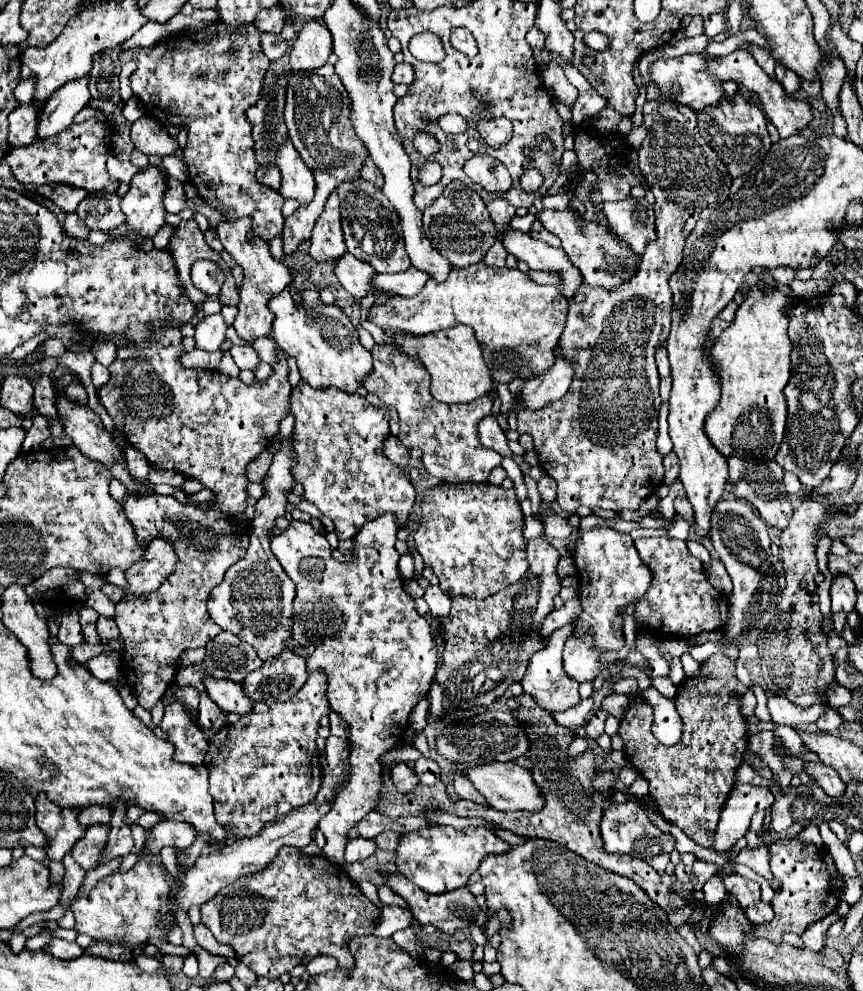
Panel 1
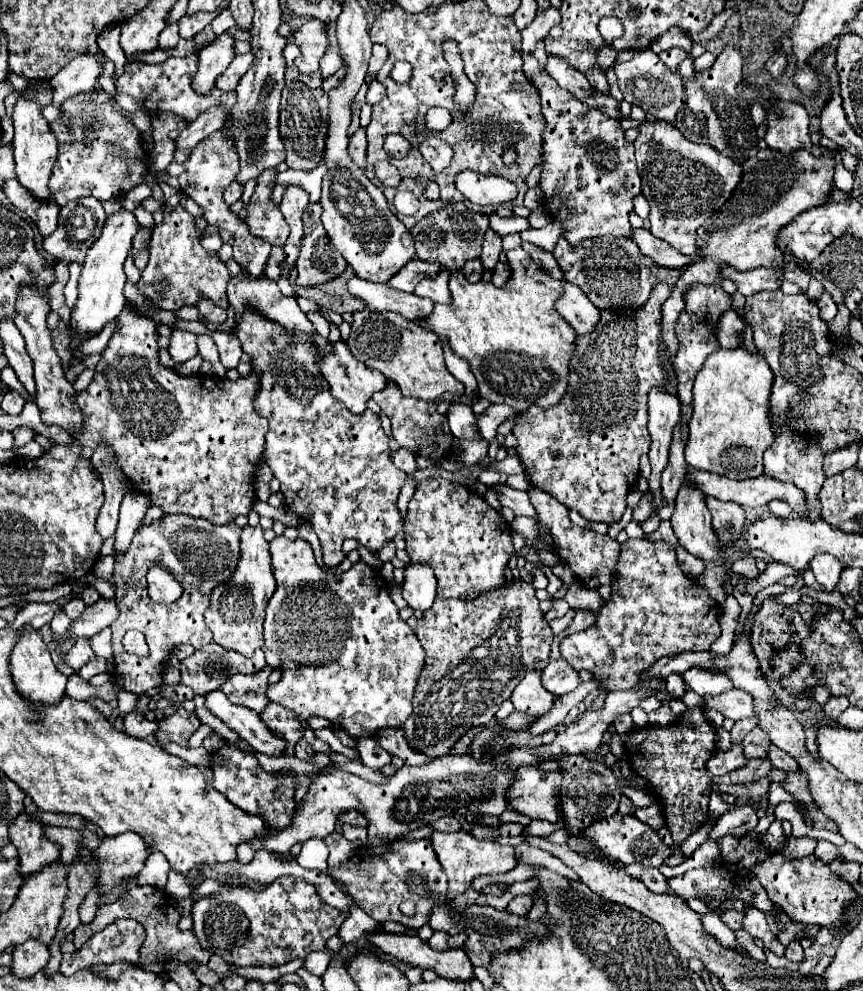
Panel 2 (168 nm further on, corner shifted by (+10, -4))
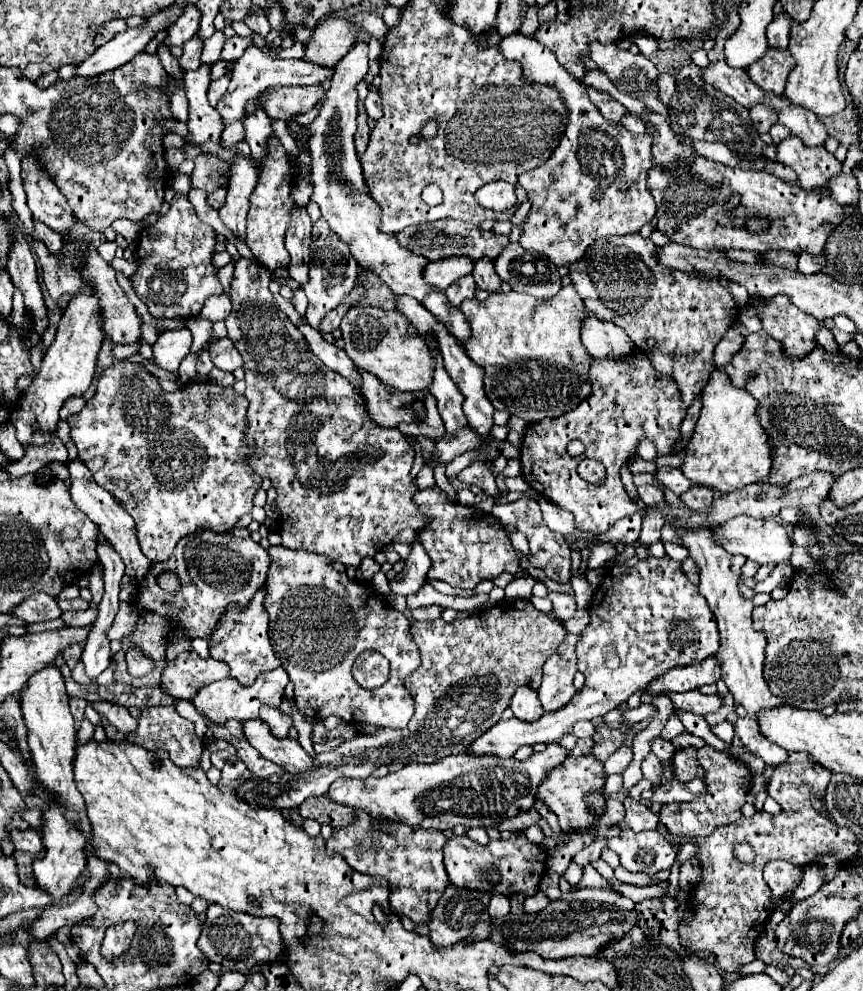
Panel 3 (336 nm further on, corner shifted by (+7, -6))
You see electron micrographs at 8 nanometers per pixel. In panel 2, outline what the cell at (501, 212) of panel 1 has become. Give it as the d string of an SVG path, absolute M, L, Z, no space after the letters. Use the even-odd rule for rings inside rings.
M488 228L488 232L484 234L482 254L480 254L480 258L484 260L484 270L490 270L496 266L500 250L502 250L502 238L492 228Z

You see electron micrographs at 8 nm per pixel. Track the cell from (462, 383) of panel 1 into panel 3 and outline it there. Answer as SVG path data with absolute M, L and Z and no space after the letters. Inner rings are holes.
M353 306L343 316L339 328L345 340L345 352L355 366L377 376L387 388L415 392L427 390L431 386L431 374L435 370L435 364L429 356L431 352L421 334L417 334L417 328L399 310Z

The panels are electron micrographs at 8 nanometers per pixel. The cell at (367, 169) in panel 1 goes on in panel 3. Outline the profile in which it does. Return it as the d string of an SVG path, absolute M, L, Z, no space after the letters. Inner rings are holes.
M359 110L357 112L357 134L355 134L355 146L357 146L359 154L363 154L363 150L367 148L367 140L369 140L367 114L365 114L365 110Z

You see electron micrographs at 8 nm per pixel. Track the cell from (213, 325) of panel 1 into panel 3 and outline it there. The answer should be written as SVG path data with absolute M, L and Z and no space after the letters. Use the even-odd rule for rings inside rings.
M187 328L181 330L167 330L163 332L157 342L153 344L153 360L159 368L175 372L181 360L189 354L191 348L191 332Z

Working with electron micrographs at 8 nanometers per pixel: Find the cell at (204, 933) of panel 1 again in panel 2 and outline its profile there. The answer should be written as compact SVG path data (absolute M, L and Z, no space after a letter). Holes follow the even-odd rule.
M136 878L128 882L124 894L120 894L120 898L112 904L104 904L96 910L96 916L92 922L88 924L80 924L76 930L74 930L74 946L76 948L82 948L82 944L94 936L100 928L106 928L108 924L120 920L120 918L132 918L136 922L140 922L146 930L146 938L144 938L144 944L140 948L140 962L138 966L140 968L148 968L150 972L156 972L156 974L162 974L162 972L170 972L174 970L178 964L186 964L188 960L198 960L200 964L206 964L208 958L212 956L212 952L204 950L194 932L192 930L186 930L186 932L180 932L178 930L178 920L180 920L180 914L176 908L164 908L164 904L176 904L172 902L164 890L160 888L154 888L154 886L138 886Z

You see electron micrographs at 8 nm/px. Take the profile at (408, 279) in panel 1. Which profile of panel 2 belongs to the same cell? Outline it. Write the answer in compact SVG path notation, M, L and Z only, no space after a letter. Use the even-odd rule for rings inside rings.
M410 260L400 272L396 272L386 286L394 288L394 290L402 290L402 292L414 292L414 286L424 278L424 276L432 276L440 270L438 264L430 264L430 262L422 262L422 260Z

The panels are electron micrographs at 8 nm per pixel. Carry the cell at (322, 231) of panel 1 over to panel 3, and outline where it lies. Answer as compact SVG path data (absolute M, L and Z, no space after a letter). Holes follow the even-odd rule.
M321 218L317 224L313 224L313 244L311 244L311 282L307 286L303 286L303 292L309 300L307 312L305 312L305 322L319 330L323 316L333 310L335 306L339 306L339 302L343 300L343 294L347 294L347 290L353 290L353 286L357 284L357 274L359 274L359 264L353 258L349 244L341 242L339 236L329 228L329 224Z

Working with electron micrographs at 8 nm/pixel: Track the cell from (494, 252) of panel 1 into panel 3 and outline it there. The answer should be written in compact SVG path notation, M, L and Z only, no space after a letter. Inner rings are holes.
M469 274L467 278L463 278L463 280L459 278L457 282L453 282L453 284L445 290L445 296L449 298L451 306L459 310L463 300L467 300L467 298L473 298L473 296L475 296L475 280L473 280L473 276Z

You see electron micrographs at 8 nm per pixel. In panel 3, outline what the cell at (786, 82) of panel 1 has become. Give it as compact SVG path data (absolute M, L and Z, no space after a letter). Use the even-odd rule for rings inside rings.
M781 12L773 18L773 22L767 26L767 38L769 38L769 46L775 48L787 48L789 44L789 30L791 30L793 20Z

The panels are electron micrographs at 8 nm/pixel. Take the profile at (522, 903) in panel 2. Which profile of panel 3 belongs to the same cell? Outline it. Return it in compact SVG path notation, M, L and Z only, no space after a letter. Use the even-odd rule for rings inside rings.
M543 892L525 898L525 912L541 912L549 904L549 898Z

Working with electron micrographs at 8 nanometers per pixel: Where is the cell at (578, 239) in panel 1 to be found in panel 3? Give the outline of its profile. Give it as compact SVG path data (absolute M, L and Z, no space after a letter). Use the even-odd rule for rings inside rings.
M641 234L617 236L607 244L597 242L597 250L595 248L587 250L587 254L579 262L575 262L575 266L569 266L569 276L573 280L575 290L583 298L587 310L591 310L595 318L599 318L601 322L613 322L615 326L627 330L635 346L647 354L651 366L657 372L671 376L677 382L681 400L685 402L685 406L691 406L695 396L707 384L707 376L715 368L713 350L737 320L737 306L729 290L723 288L717 278L667 268L659 264L657 254L659 248L651 242L651 238L643 238ZM649 338L655 340L653 350L645 350L645 342Z

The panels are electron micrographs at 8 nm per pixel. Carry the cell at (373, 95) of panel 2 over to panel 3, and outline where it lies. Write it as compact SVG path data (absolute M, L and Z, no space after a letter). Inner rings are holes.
M371 90L369 96L365 98L365 110L367 110L369 118L373 118L373 120L381 118L381 98L379 98L377 90Z

